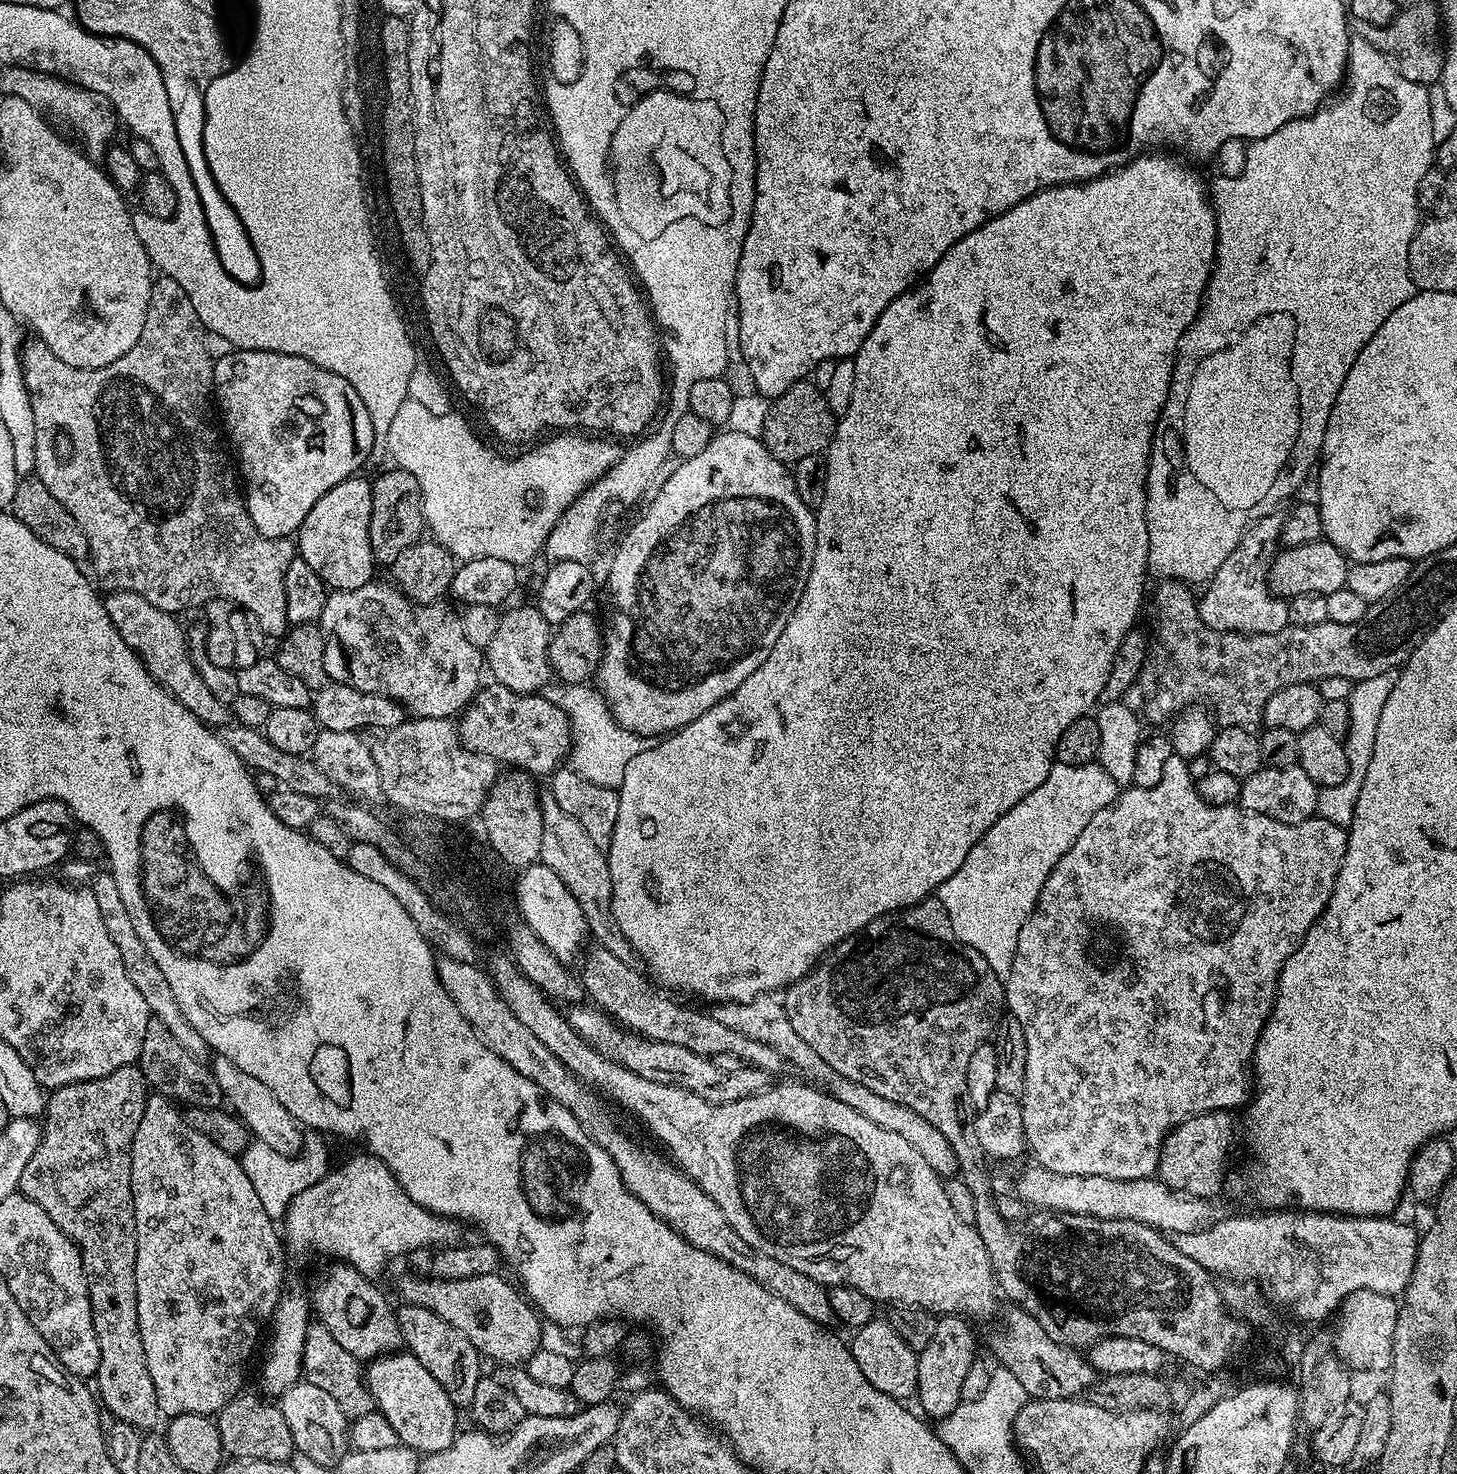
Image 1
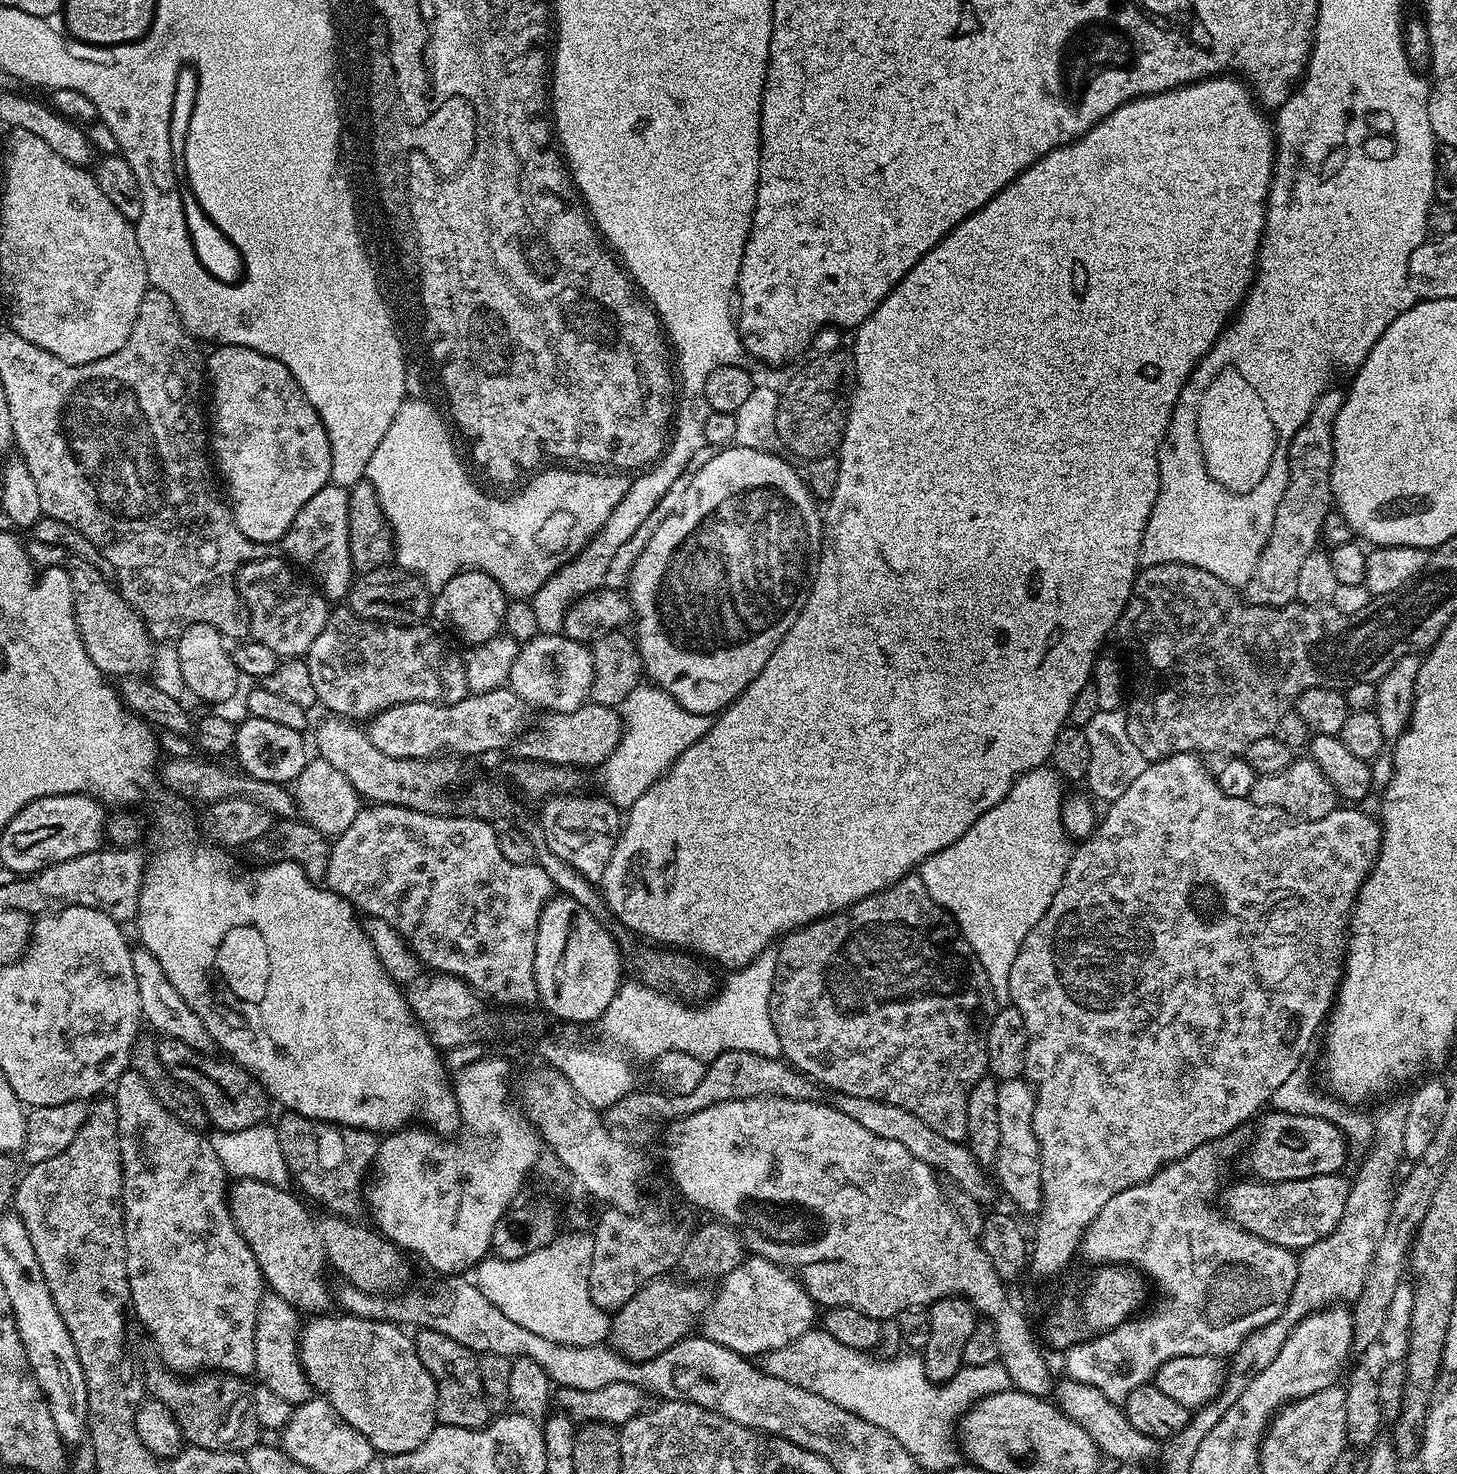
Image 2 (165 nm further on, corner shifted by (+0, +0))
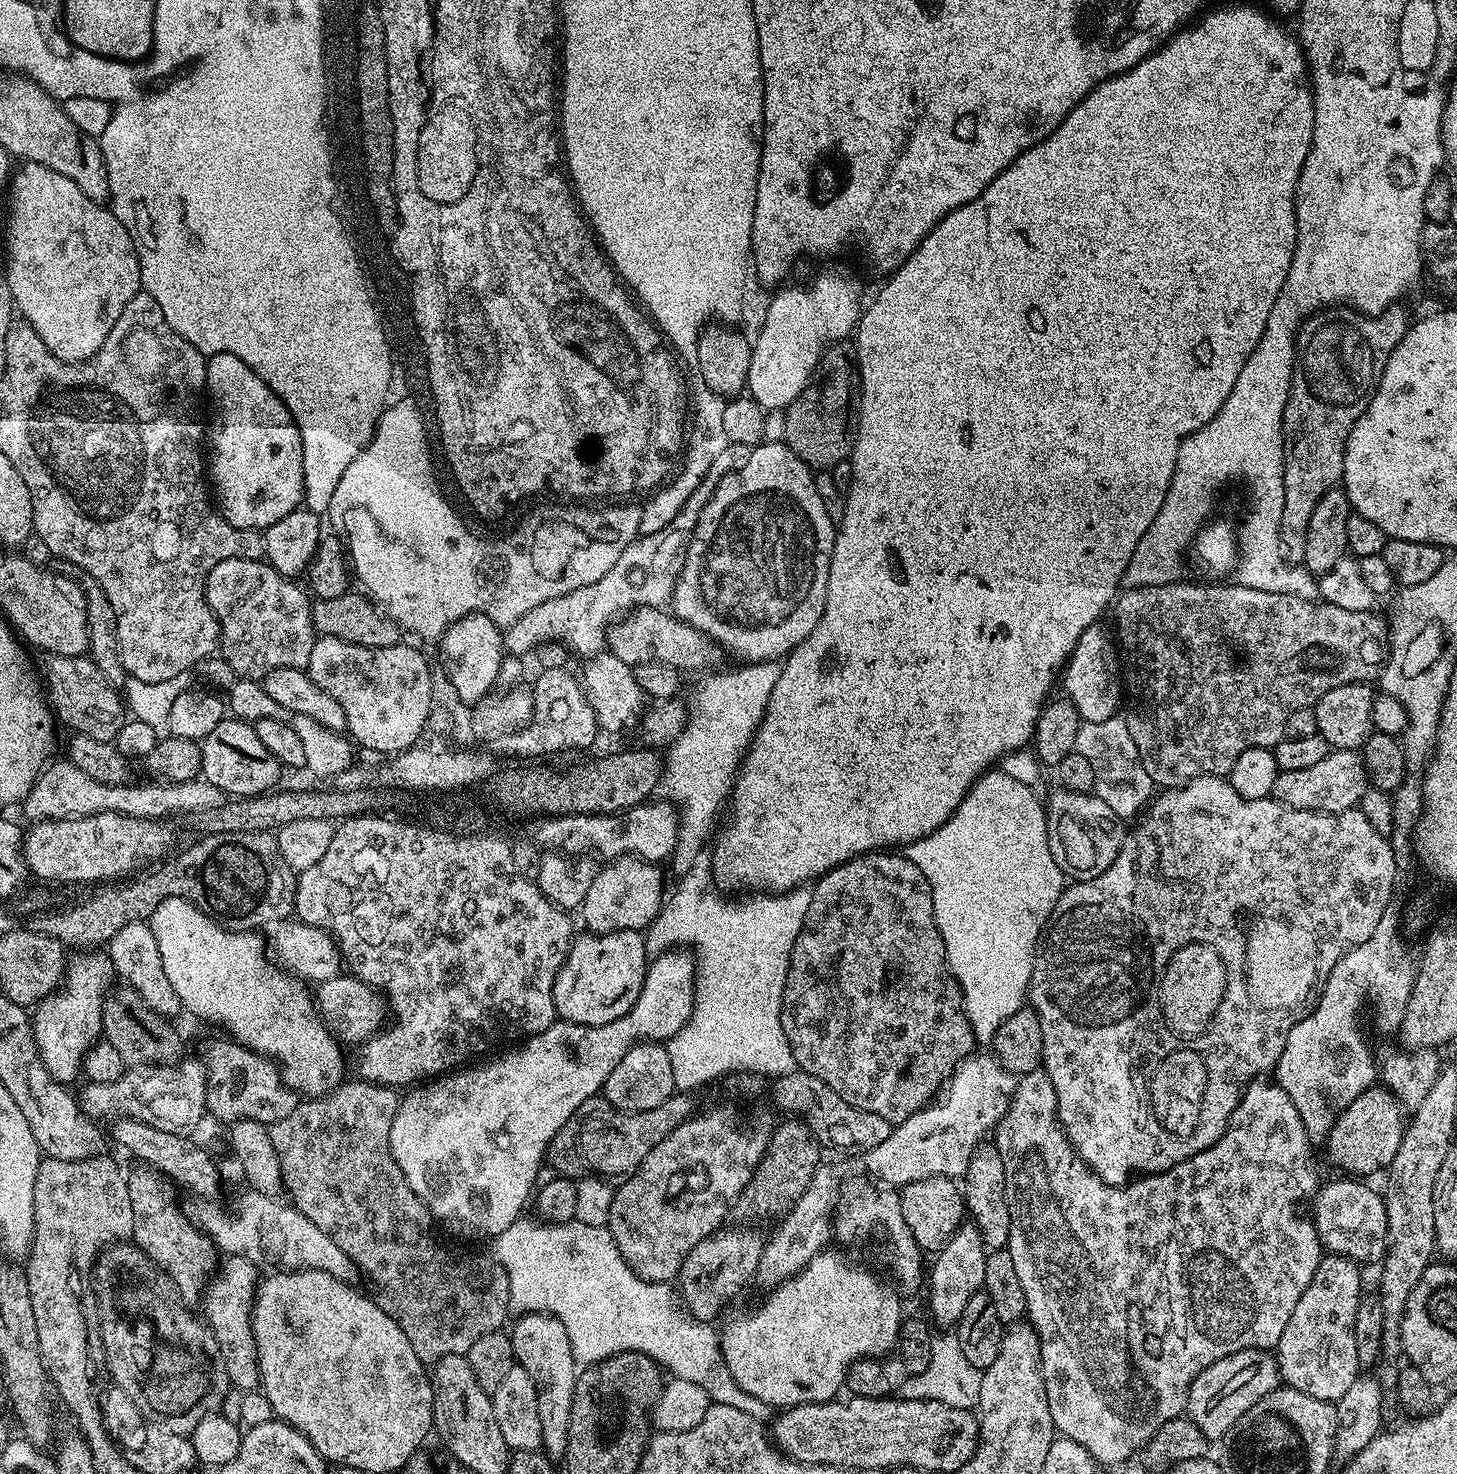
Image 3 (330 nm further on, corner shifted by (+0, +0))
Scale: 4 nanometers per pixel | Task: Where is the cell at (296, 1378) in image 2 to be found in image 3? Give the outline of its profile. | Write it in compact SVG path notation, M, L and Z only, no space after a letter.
M228 1256L225 1261L224 1265L219 1265L220 1273L213 1280L211 1277L203 1293L203 1315L218 1342L218 1350L222 1350L222 1362L226 1362L229 1385L241 1393L255 1392L260 1383L260 1355L256 1353L254 1301L262 1272L257 1264L241 1256Z

